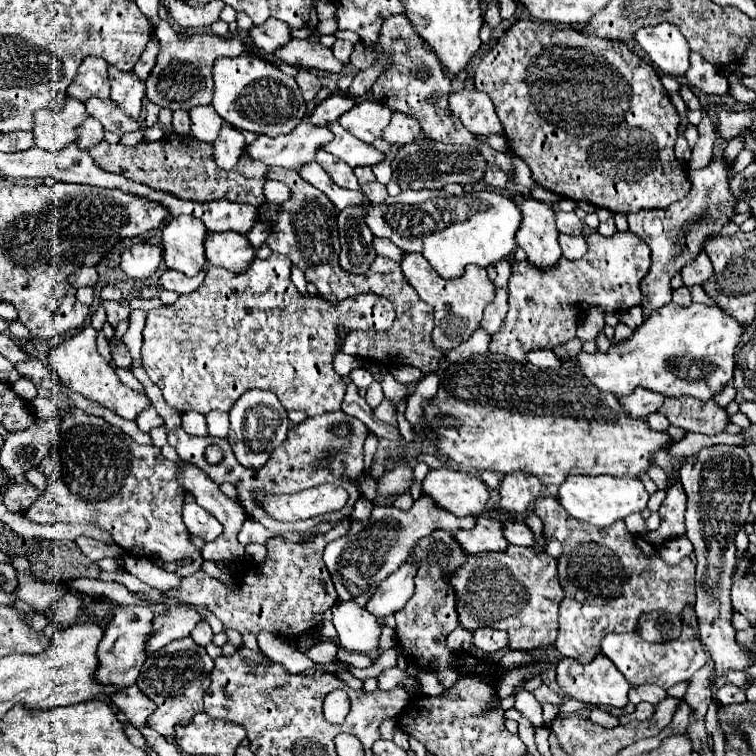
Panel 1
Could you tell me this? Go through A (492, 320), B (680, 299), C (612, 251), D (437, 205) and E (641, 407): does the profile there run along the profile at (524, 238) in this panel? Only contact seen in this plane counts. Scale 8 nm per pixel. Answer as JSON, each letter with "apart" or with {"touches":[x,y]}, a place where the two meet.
{"A":"apart","B":"apart","C":{"touches":[543,269]},"D":{"touches":[521,223]},"E":"apart"}

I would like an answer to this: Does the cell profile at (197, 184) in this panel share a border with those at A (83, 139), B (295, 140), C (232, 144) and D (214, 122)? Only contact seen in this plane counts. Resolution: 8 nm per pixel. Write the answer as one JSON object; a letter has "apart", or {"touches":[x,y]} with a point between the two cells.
{"A":{"touches":[93,145]},"B":{"touches":[256,159]},"C":{"touches":[220,166]},"D":{"touches":[199,140]}}

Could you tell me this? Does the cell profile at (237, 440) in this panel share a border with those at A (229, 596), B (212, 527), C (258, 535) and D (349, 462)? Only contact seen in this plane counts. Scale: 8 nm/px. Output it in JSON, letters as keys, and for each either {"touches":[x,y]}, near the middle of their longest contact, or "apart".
{"A":"apart","B":"apart","C":"apart","D":{"touches":[266,462]}}

